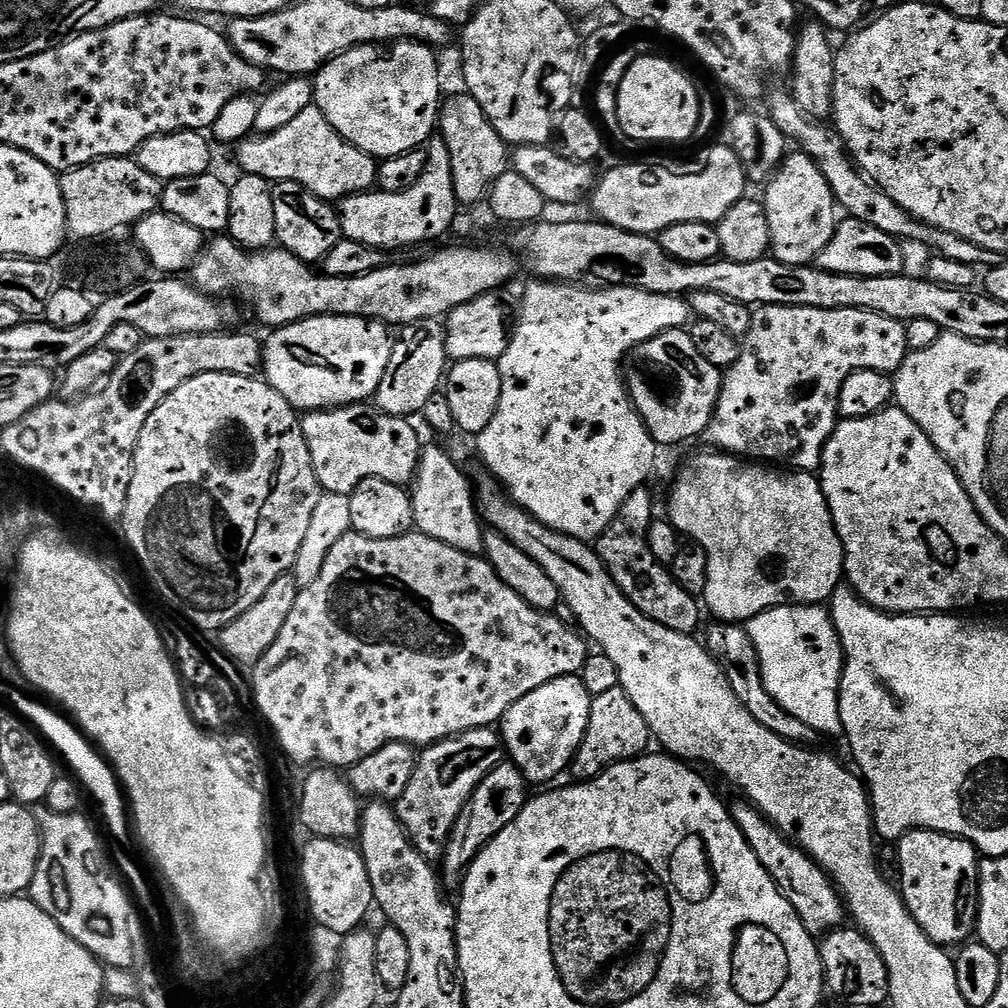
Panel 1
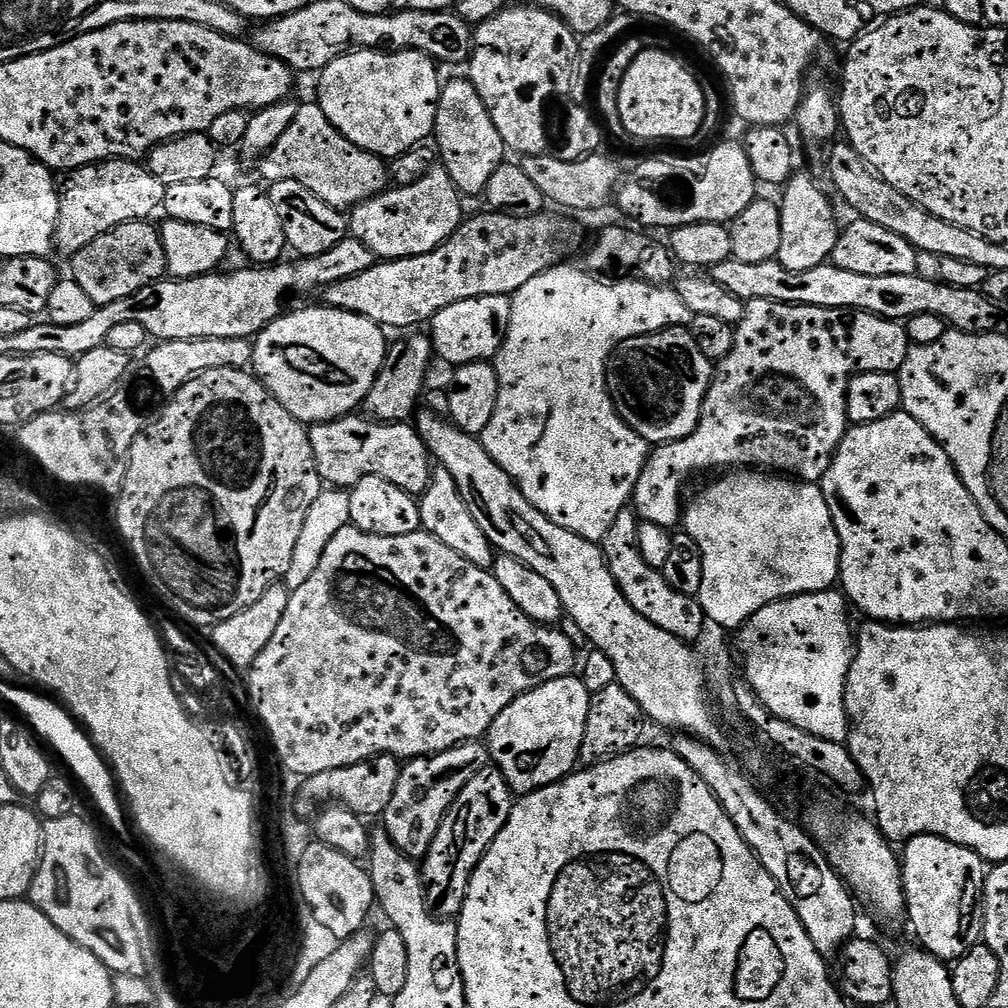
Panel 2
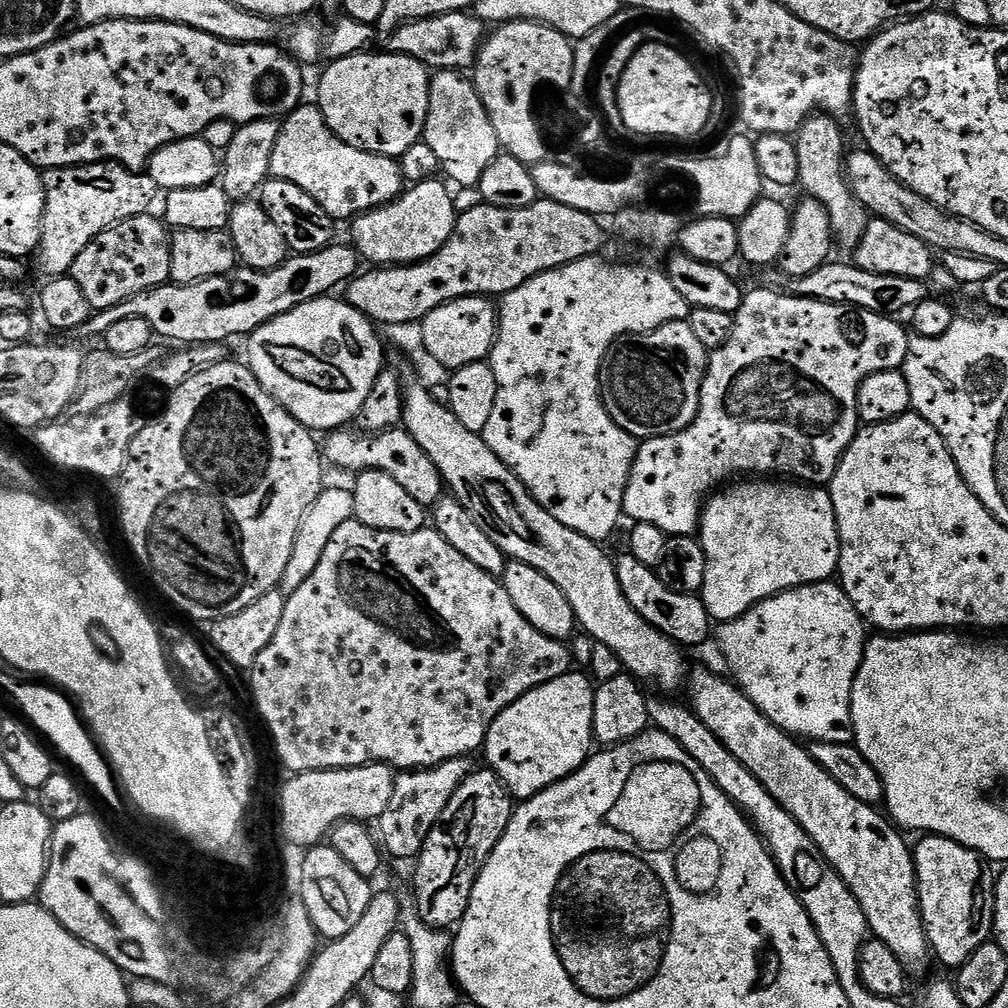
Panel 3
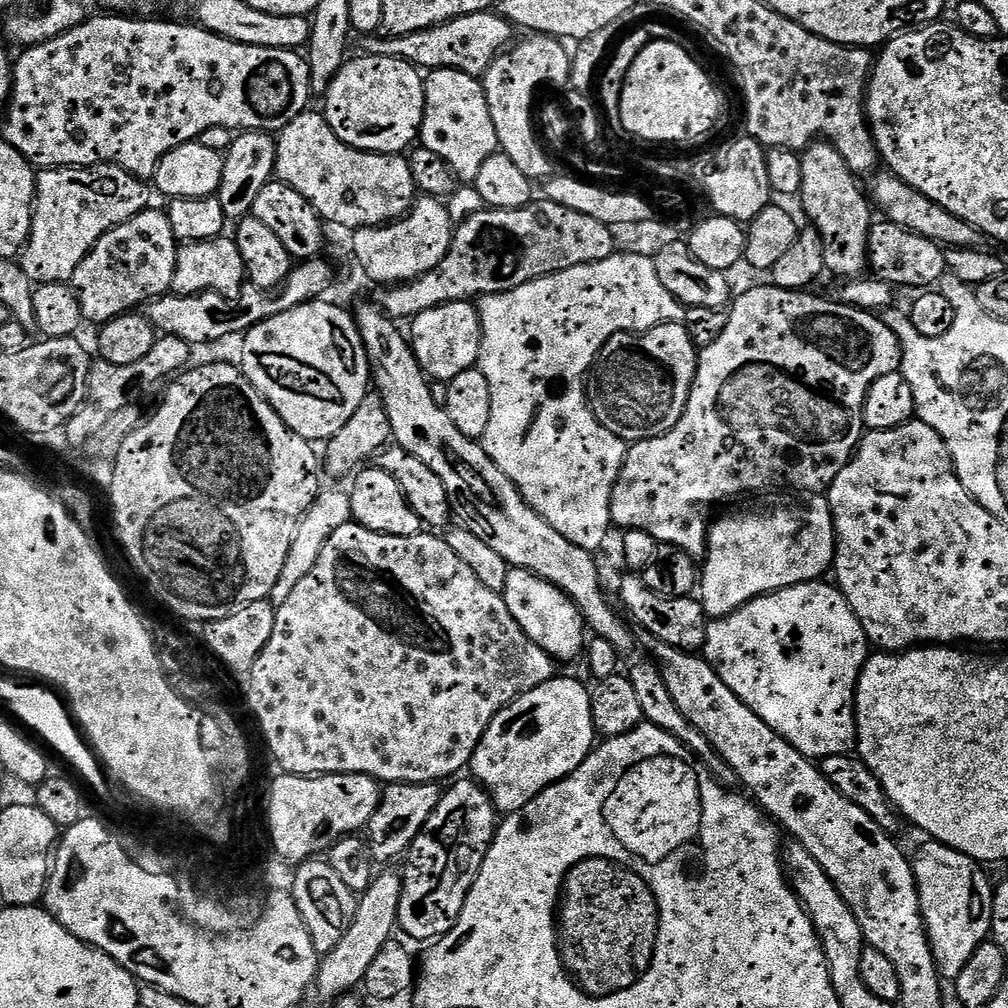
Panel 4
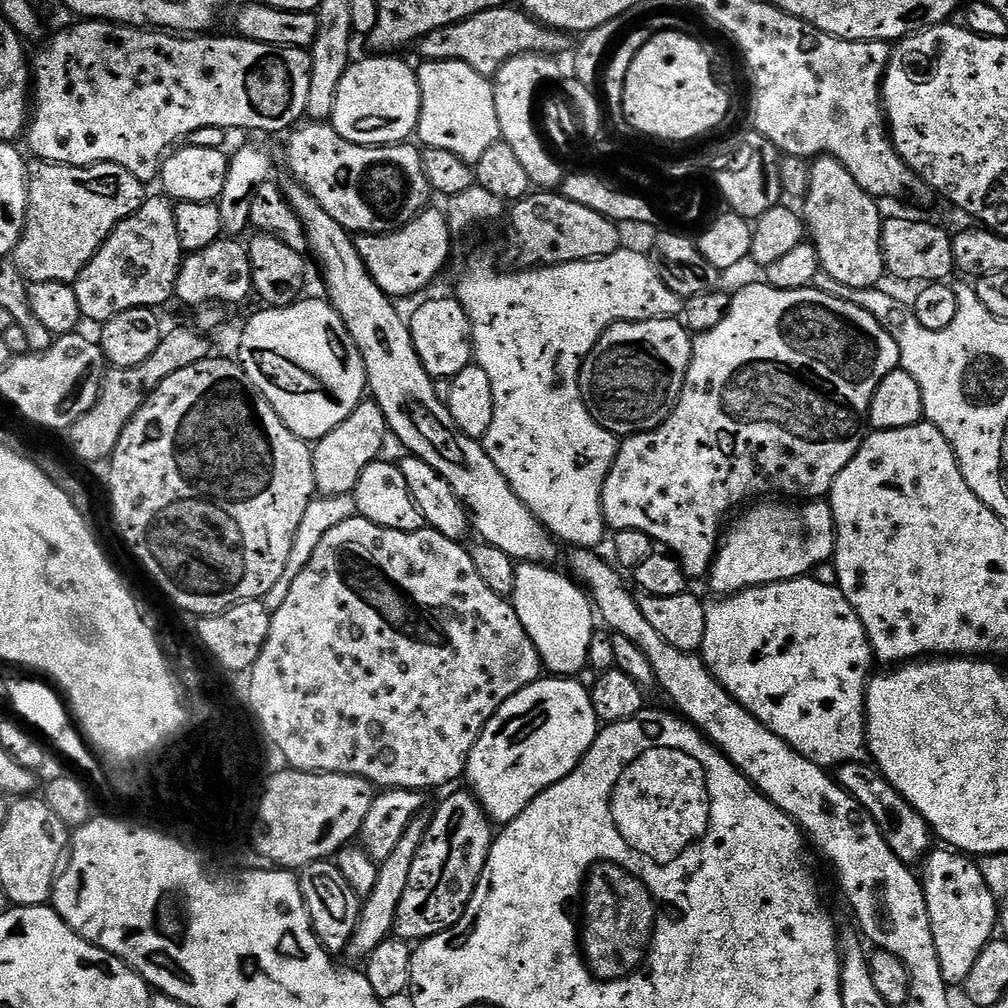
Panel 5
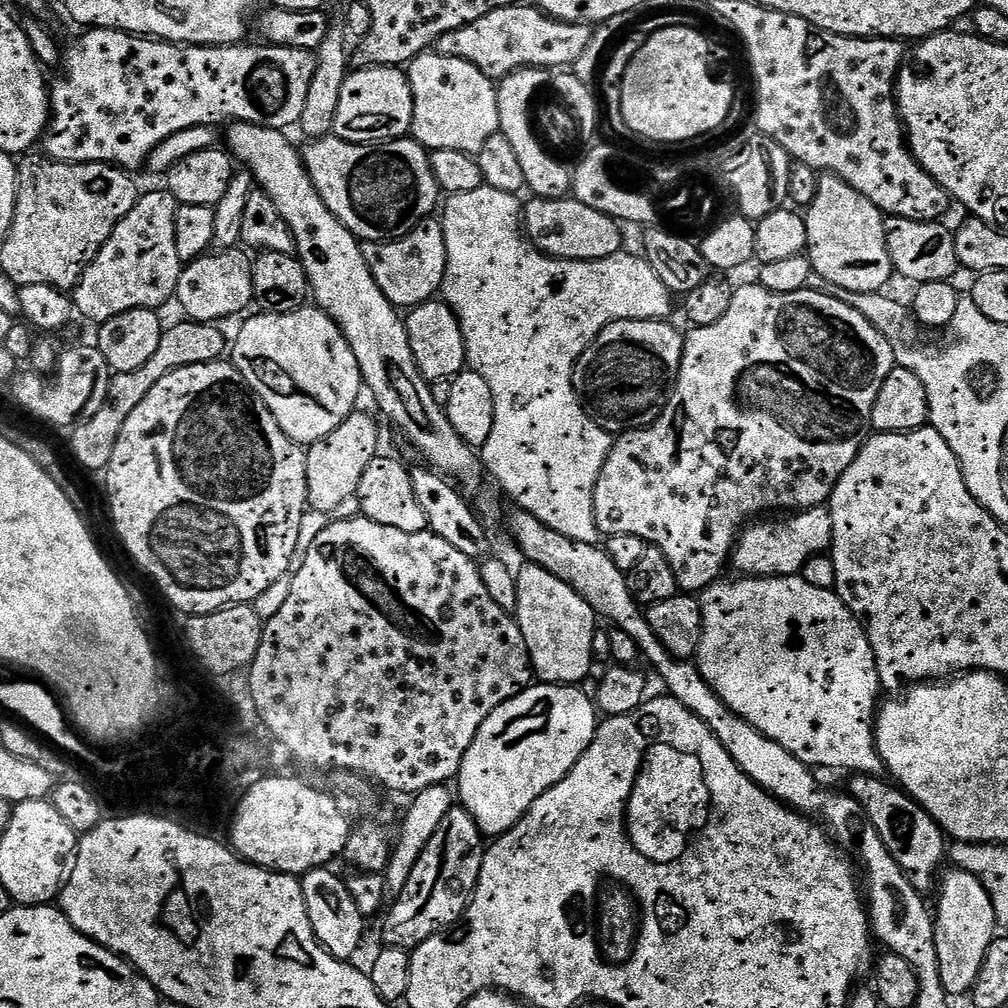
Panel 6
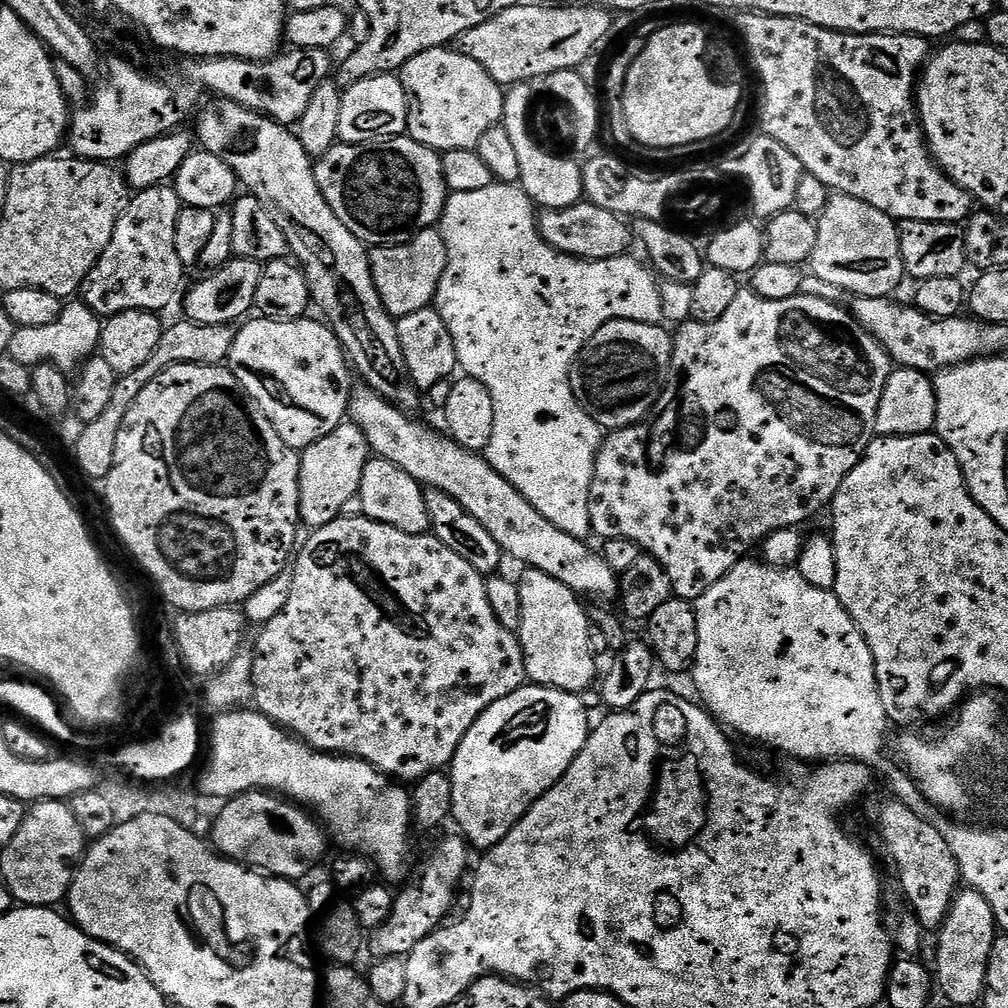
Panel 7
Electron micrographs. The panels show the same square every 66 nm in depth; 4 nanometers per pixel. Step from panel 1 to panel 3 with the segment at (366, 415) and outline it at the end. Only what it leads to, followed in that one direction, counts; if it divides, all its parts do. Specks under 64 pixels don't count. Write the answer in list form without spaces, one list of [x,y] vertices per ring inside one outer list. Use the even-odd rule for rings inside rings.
[[[397,426],[375,434],[365,434],[363,431],[337,430],[323,441],[322,456],[329,465],[336,468],[345,468],[351,474],[362,472],[385,472],[398,482],[398,486],[406,489],[406,494],[414,498],[414,502],[421,504],[428,510],[435,506],[441,496],[445,495],[446,485],[440,477],[438,466],[430,462],[430,454],[410,438],[403,427]]]

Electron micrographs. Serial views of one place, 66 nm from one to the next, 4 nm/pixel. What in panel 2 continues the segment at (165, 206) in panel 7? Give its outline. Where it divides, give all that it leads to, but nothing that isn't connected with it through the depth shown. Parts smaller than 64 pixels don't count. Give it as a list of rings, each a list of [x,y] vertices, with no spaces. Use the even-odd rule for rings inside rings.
[[[131,220],[125,224],[119,224],[106,234],[94,238],[94,242],[90,242],[70,257],[70,264],[72,264],[70,279],[78,282],[78,286],[82,286],[82,291],[90,298],[90,302],[99,306],[118,302],[118,298],[130,298],[130,294],[142,290],[142,286],[150,286],[165,275],[164,247],[160,242],[157,227],[151,224],[148,220]]]

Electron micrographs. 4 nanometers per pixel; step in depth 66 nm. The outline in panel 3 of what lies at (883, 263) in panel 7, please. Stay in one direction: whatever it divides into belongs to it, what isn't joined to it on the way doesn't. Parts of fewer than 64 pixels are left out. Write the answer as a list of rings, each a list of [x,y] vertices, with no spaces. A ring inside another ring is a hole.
[[[817,114],[804,123],[794,139],[798,150],[799,187],[805,188],[811,199],[819,202],[826,210],[832,223],[832,235],[835,243],[848,250],[854,250],[868,221],[869,213],[858,202],[848,184],[846,175],[846,147],[844,148],[844,132],[840,129],[841,121],[827,114]]]

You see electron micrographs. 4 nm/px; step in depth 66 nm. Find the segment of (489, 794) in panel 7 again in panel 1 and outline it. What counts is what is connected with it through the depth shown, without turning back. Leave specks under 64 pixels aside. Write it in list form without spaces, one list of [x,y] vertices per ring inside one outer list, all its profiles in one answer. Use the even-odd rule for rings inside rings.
[[[579,675],[563,676],[546,682],[546,686],[538,686],[538,690],[530,690],[526,698],[518,698],[514,706],[504,715],[502,721],[502,743],[506,756],[516,769],[523,774],[529,785],[544,784],[555,776],[569,771],[572,757],[576,755],[578,746],[586,734],[586,726],[590,722],[590,706],[593,696],[588,693],[586,686],[580,681]]]

